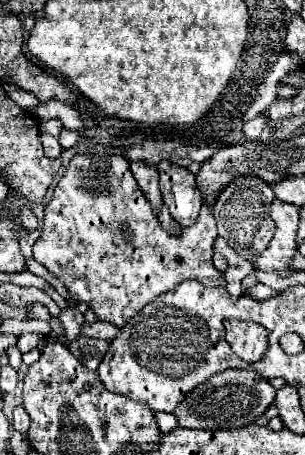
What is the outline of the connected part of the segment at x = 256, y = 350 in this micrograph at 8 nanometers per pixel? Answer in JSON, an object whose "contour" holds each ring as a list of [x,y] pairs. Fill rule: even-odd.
{"contour":[[[225,321],[231,349],[247,363],[259,361],[267,353],[267,329],[252,321]]]}

